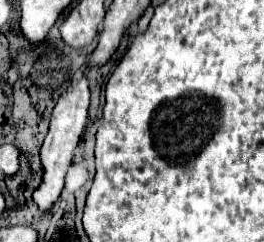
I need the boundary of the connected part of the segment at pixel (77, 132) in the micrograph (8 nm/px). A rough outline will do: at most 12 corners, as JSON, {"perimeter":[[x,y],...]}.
{"perimeter":[[79,75],[59,97],[41,145],[39,211],[61,195],[89,109]]}

